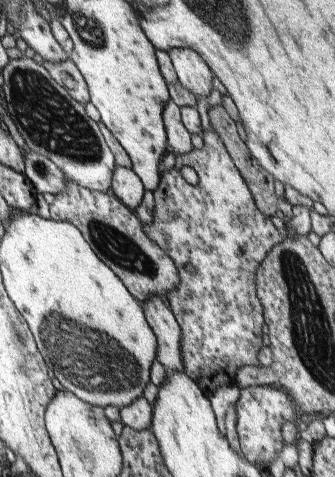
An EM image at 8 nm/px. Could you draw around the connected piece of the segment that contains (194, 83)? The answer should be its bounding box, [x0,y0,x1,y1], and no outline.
[168,49,214,98]

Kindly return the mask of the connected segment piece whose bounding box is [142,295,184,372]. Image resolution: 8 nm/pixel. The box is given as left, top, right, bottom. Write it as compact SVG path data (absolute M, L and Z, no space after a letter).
M152 295L142 307L146 311L148 324L158 338L158 359L167 370L184 371L182 334L170 305L160 295Z

